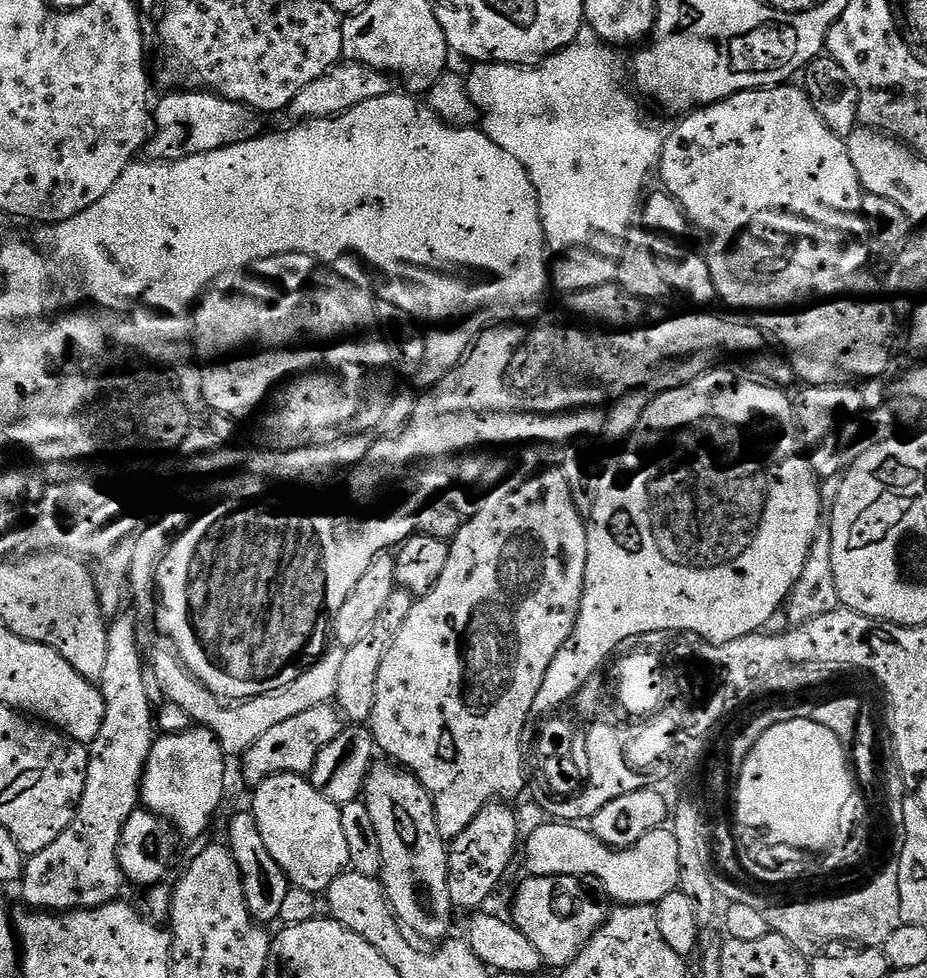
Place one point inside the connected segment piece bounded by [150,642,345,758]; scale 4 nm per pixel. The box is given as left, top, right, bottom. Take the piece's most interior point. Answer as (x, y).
(238, 726)

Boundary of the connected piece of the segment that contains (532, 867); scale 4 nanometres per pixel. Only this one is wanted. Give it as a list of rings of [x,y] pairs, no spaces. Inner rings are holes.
[[[546,822],[528,835],[522,856],[528,859],[527,871],[534,876],[593,876],[604,887],[604,895],[617,905],[655,906],[680,886],[678,838],[674,838],[668,826],[647,832],[634,842],[634,846],[615,849],[602,843],[591,830],[579,823]]]

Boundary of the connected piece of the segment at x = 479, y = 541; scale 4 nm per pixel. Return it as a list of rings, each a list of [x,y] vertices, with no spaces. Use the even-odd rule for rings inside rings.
[[[559,467],[548,468],[537,476],[526,477],[525,480],[512,481],[512,478],[508,478],[497,484],[485,496],[488,497],[485,498],[480,513],[478,508],[475,515],[468,518],[473,520],[465,519],[461,523],[460,533],[451,541],[446,558],[446,570],[442,570],[442,578],[438,578],[434,587],[413,603],[402,631],[399,632],[398,638],[394,638],[394,646],[390,646],[386,658],[382,658],[382,667],[378,670],[376,701],[370,721],[377,749],[383,755],[385,752],[389,756],[385,756],[389,761],[407,769],[432,795],[438,834],[442,834],[445,842],[451,842],[462,835],[487,804],[512,802],[523,788],[525,791],[526,765],[522,746],[524,727],[530,718],[534,698],[538,698],[538,690],[542,690],[542,682],[546,678],[546,670],[550,670],[550,662],[558,658],[558,650],[562,650],[566,638],[570,638],[574,630],[580,613],[580,603],[584,597],[588,526],[585,517],[581,516],[574,506],[574,498],[570,498],[570,486],[566,486],[563,471]]]

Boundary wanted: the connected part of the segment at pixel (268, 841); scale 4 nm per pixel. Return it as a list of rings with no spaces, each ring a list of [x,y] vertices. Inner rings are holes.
[[[282,774],[268,778],[266,782],[255,785],[256,797],[252,800],[250,814],[256,819],[258,834],[262,834],[262,842],[266,850],[270,850],[270,858],[278,862],[284,876],[293,888],[310,890],[317,894],[327,893],[330,882],[343,872],[349,871],[346,837],[342,835],[342,818],[339,807],[327,800],[322,793],[314,790],[311,779],[303,776]]]

